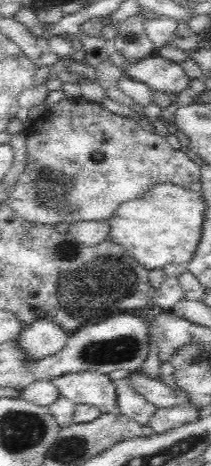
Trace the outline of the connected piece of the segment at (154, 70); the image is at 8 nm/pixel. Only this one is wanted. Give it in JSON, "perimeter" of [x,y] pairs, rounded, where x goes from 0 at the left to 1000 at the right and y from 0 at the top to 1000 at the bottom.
{"perimeter":[[[744,114],[697,120],[687,129],[649,129],[640,137],[611,133],[588,148],[588,163],[678,176],[730,197],[848,204],[900,176],[858,139],[763,124]]]}

